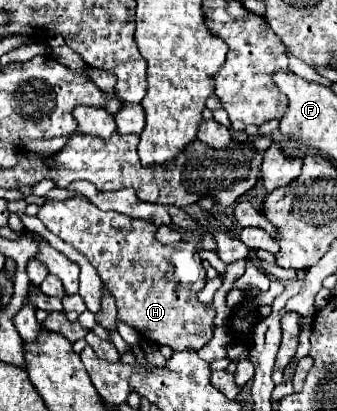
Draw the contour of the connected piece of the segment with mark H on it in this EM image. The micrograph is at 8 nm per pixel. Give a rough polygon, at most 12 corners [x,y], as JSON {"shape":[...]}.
{"shape":[[81,195],[37,217],[97,269],[117,317],[199,351],[215,307],[197,245]]}

